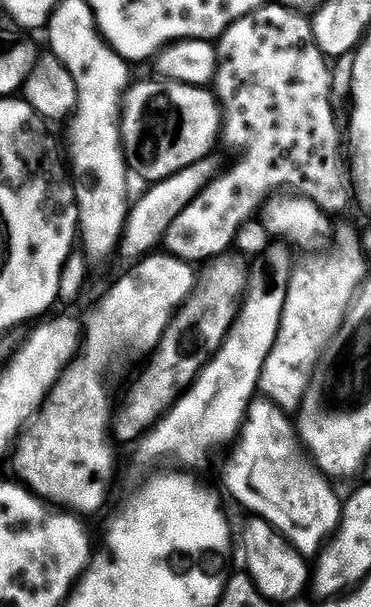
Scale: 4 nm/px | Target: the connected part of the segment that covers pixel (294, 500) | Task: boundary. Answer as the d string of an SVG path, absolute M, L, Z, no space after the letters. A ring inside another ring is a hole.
M291 427L288 435L278 435L278 431L274 435L241 434L239 443L224 477L229 493L246 510L252 511L248 513L271 523L281 535L285 535L301 555L319 556L340 530L342 499L336 496L331 487L333 484L319 470L304 467L296 452L297 428Z

